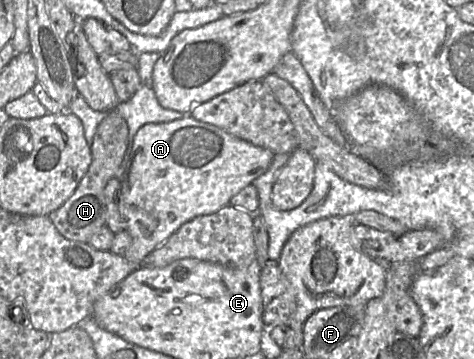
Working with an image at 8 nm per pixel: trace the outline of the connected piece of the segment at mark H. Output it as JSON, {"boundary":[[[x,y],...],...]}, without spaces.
{"boundary":[[[115,109],[99,123],[91,144],[91,164],[75,191],[48,218],[64,238],[88,243],[89,239],[102,227],[106,226],[107,205],[104,189],[107,182],[116,176],[123,162],[128,145],[128,125]]]}

